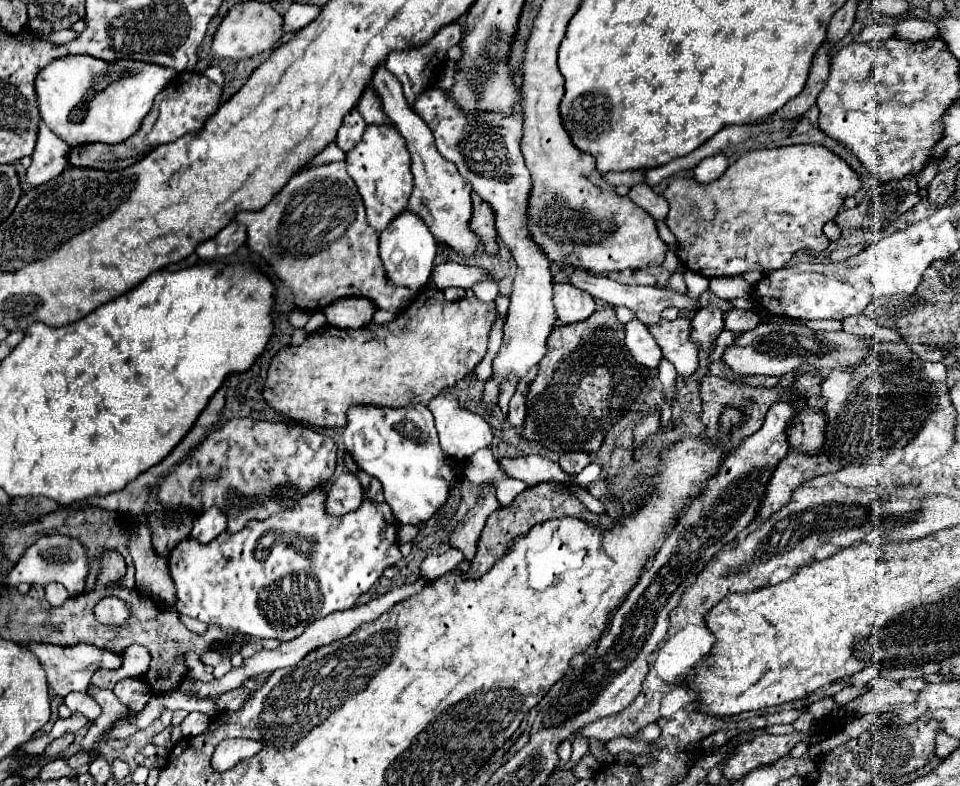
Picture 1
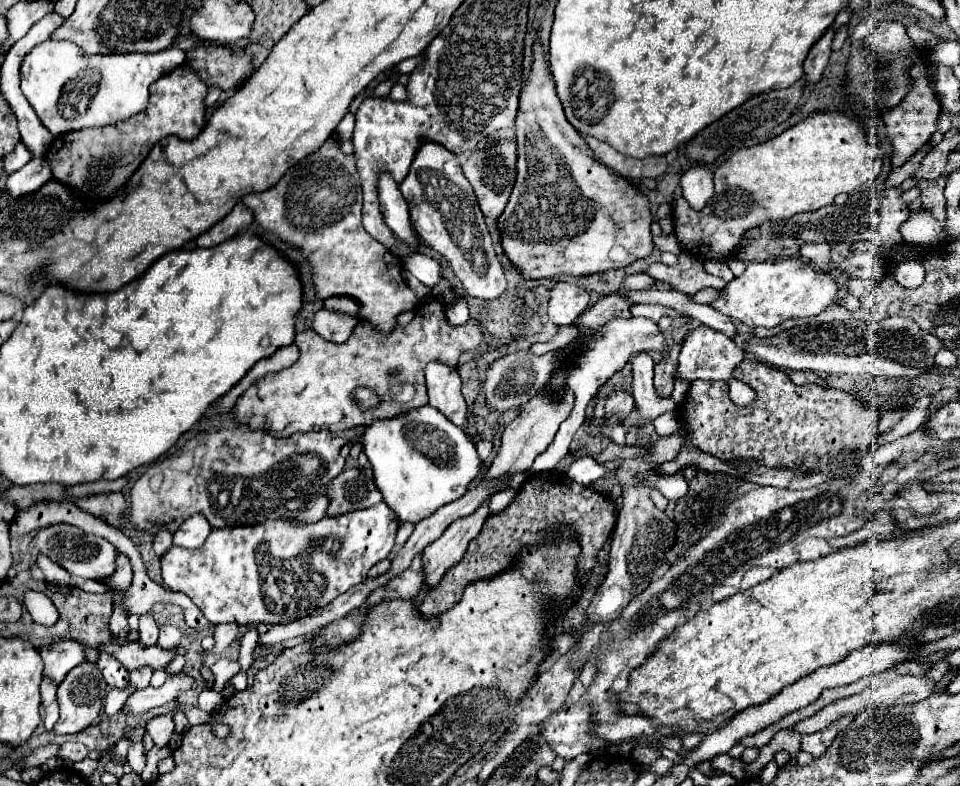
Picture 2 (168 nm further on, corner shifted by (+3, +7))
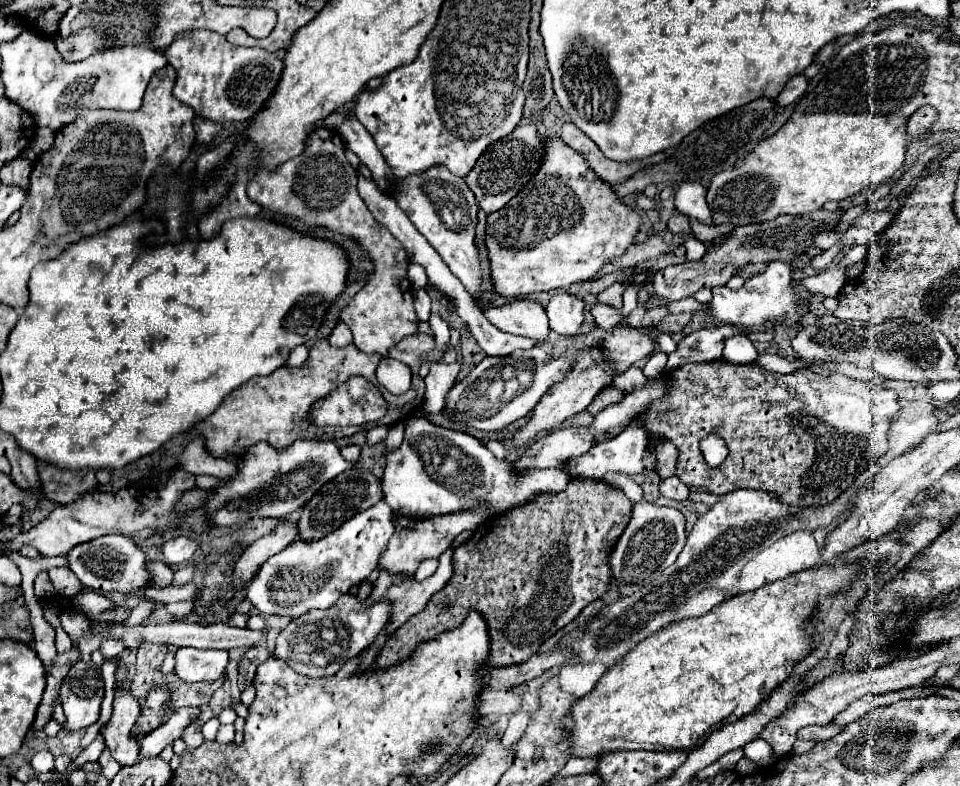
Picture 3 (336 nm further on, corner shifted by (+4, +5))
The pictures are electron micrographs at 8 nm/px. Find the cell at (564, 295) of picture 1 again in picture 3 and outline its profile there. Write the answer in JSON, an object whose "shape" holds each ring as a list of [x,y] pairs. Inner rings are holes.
{"shape":[[[567,292],[555,294],[547,304],[551,330],[555,330],[557,334],[573,336],[583,324],[583,308],[585,308],[585,302],[579,300],[577,296],[571,296]]]}

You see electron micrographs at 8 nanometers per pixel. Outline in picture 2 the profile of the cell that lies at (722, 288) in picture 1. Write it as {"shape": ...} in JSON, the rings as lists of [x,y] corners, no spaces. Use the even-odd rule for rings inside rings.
{"shape":[[[680,252],[678,256],[678,264],[676,266],[666,266],[666,264],[652,264],[646,270],[652,278],[656,280],[664,280],[670,282],[674,288],[678,290],[686,290],[688,294],[696,294],[702,288],[716,288],[722,290],[726,286],[726,282],[718,276],[708,274],[702,268],[702,262],[698,262],[696,258],[688,256],[688,252]]]}

